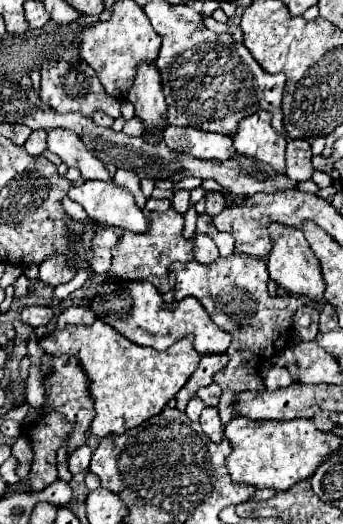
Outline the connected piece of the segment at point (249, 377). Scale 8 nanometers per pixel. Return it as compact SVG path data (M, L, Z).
M232 255L232 259L218 257L210 265L190 263L172 263L176 275L176 301L184 297L196 297L204 309L210 313L212 321L232 335L232 343L226 351L230 357L228 367L216 375L216 383L222 389L232 389L234 393L242 391L264 391L262 377L258 369L268 363L272 357L282 355L292 337L292 315L294 301L292 297L280 297L268 293L268 271L264 259L252 259L242 255Z

